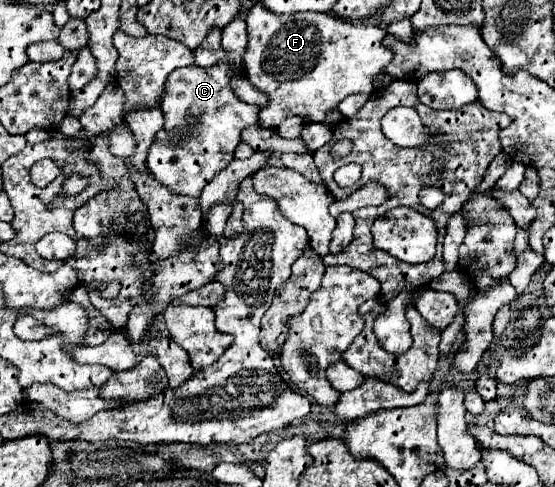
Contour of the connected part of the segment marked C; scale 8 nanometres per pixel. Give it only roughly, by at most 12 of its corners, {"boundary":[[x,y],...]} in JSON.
{"boundary":[[243,16],[225,26],[221,64],[167,78],[165,124],[147,168],[197,198],[233,160],[259,106],[245,76]]}

